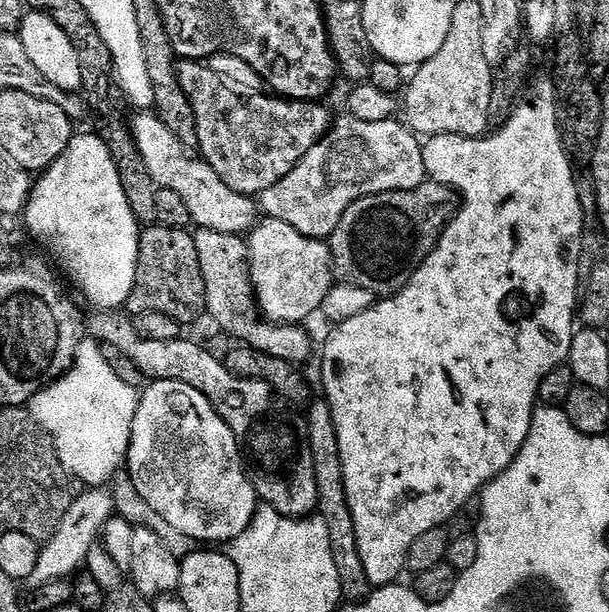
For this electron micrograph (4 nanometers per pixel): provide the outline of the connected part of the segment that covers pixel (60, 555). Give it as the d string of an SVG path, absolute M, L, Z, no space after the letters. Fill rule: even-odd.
M86 489L73 500L71 508L60 522L60 527L50 540L44 543L38 555L36 569L30 574L28 580L31 588L43 587L57 579L70 579L83 570L90 551L99 542L102 528L109 519L116 514L114 499L106 489Z

